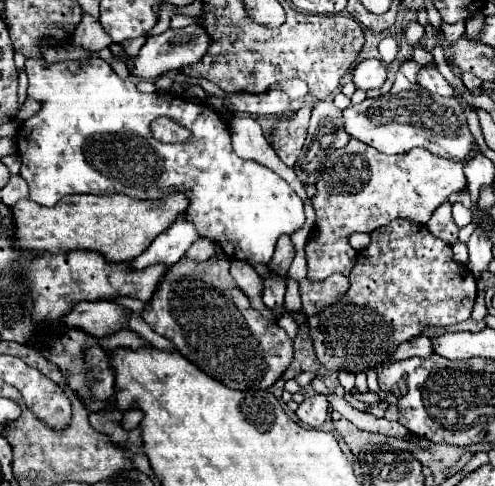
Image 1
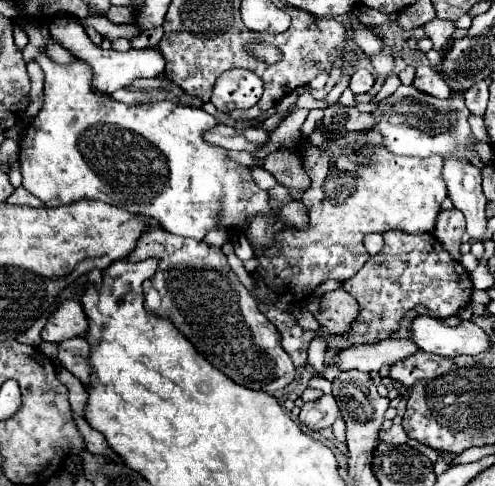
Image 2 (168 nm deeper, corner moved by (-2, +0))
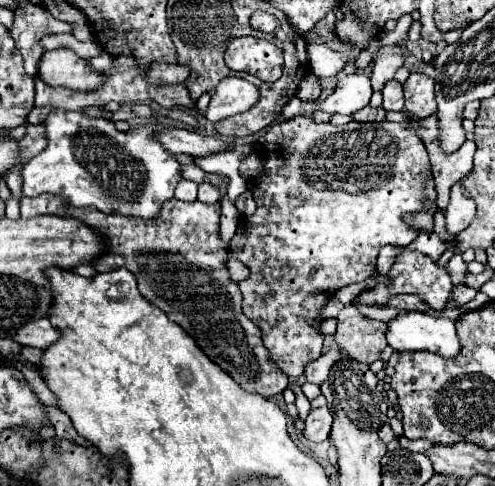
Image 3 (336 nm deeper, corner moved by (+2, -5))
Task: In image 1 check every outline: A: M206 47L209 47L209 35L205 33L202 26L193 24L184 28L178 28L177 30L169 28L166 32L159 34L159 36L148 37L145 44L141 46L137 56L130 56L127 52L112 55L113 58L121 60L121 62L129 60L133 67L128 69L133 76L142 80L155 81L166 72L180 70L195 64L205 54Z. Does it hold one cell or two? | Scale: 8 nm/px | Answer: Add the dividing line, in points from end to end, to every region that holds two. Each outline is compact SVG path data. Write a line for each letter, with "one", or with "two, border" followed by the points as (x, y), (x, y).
A: one

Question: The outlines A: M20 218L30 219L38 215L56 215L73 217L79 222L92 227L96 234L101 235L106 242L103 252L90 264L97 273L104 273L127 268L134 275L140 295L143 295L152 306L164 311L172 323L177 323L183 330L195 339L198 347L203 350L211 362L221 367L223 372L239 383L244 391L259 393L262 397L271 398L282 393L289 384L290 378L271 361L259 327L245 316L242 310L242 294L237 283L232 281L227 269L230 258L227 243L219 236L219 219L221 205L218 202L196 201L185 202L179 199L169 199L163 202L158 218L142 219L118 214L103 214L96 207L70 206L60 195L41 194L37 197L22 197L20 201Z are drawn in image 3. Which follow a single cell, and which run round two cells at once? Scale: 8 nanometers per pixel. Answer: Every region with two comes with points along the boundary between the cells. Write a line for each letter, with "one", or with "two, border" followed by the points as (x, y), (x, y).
A: one

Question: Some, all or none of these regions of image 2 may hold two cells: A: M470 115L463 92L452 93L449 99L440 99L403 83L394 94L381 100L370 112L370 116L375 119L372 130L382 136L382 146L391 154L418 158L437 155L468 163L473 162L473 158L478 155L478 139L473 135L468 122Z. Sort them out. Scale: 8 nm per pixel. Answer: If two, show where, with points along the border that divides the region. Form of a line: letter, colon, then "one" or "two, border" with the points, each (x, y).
A: one

